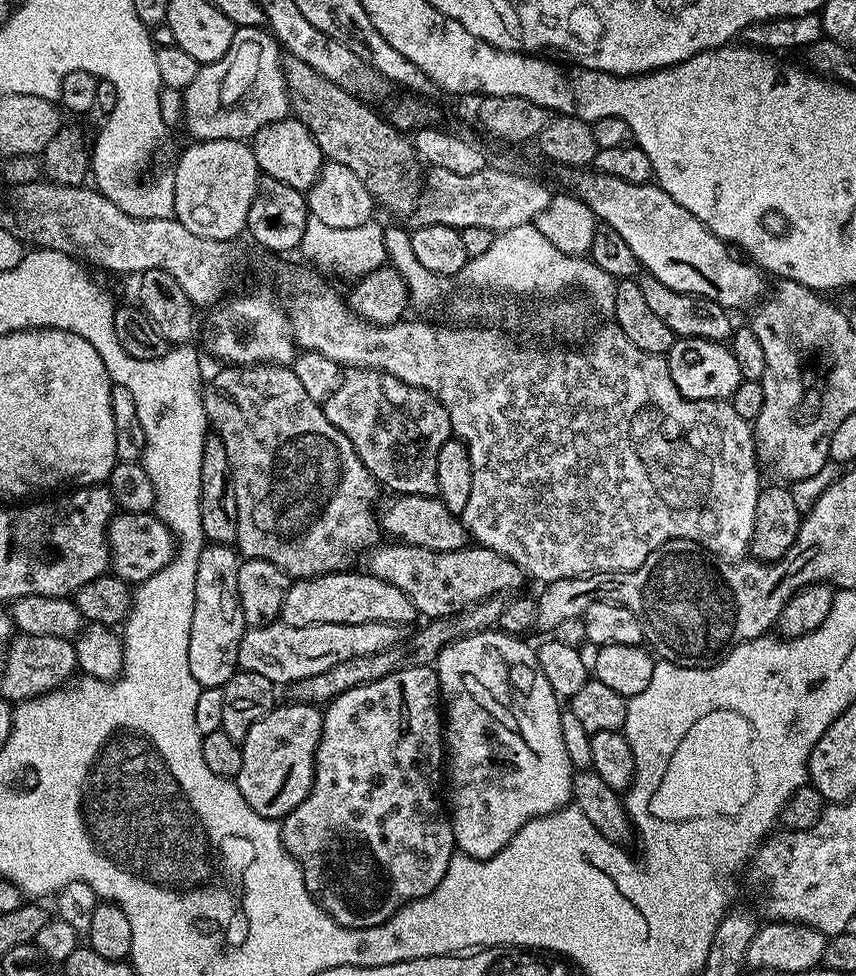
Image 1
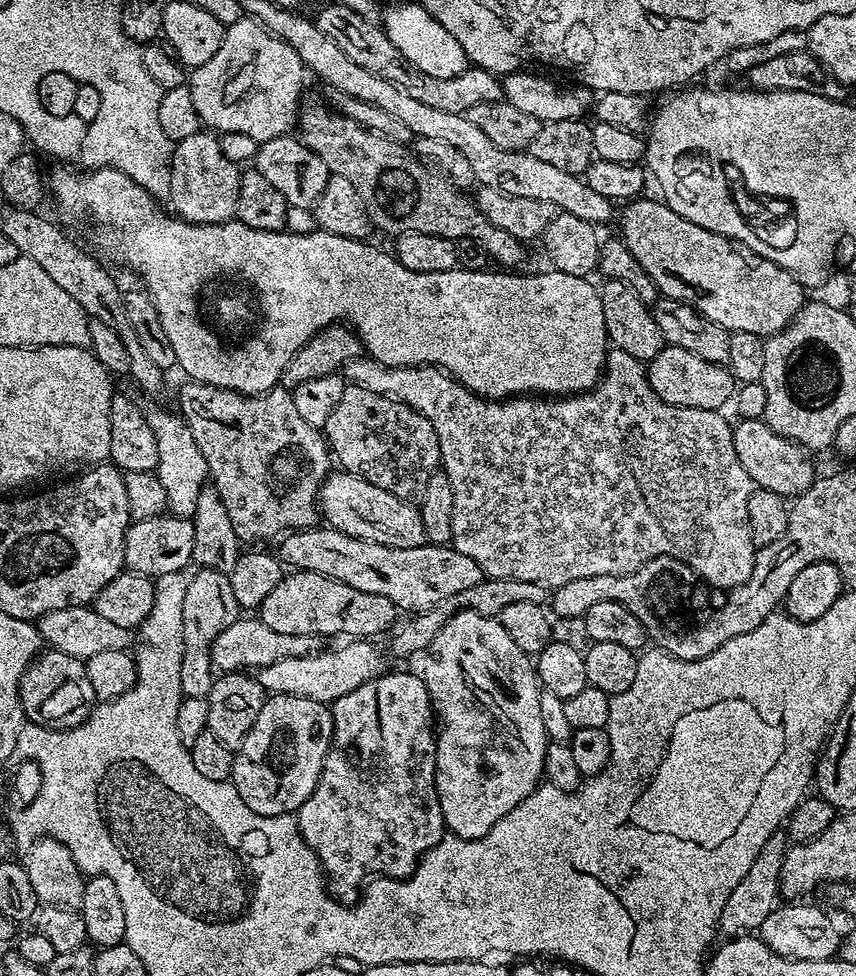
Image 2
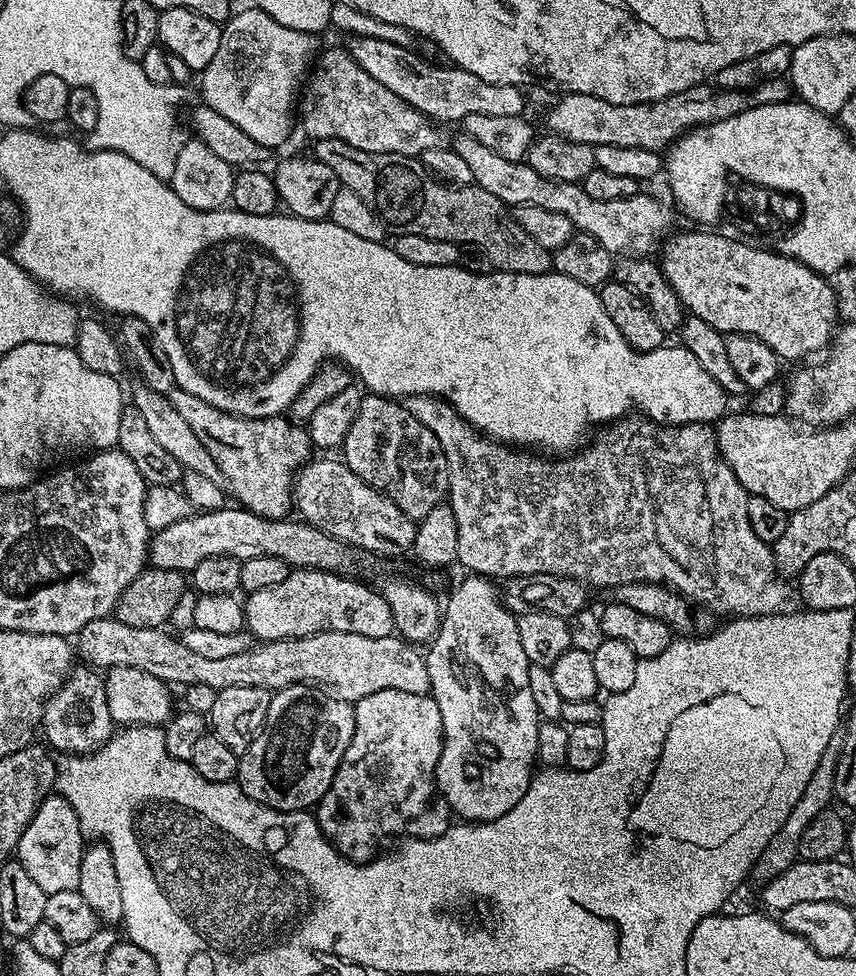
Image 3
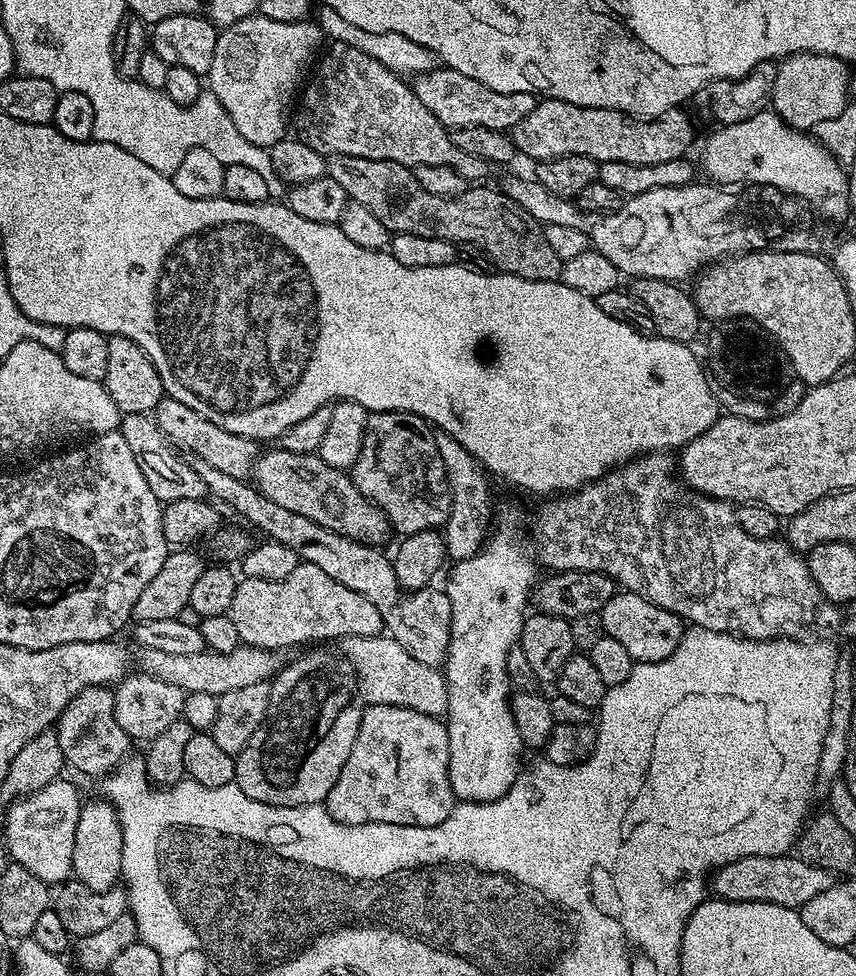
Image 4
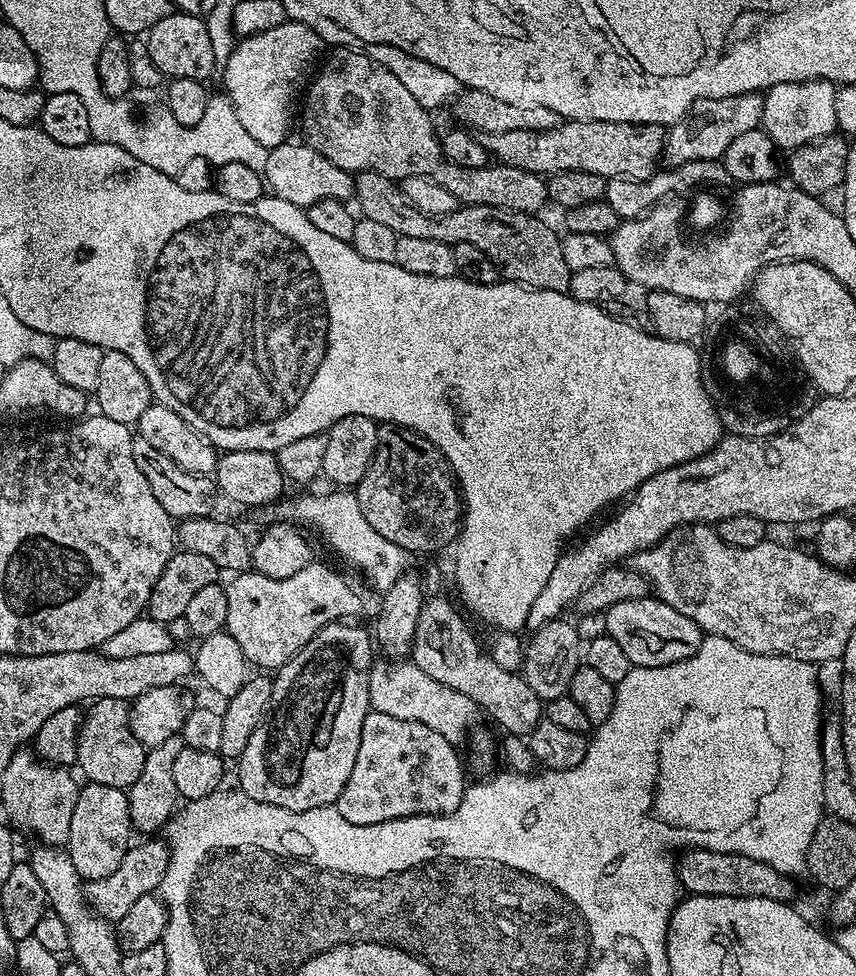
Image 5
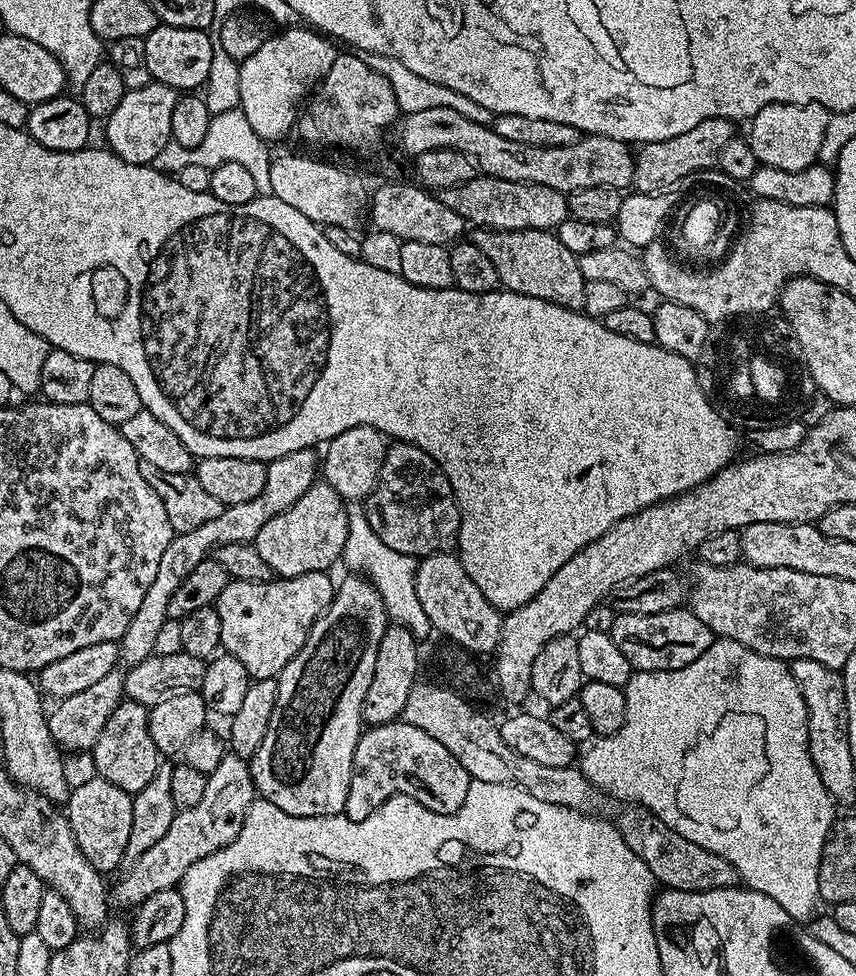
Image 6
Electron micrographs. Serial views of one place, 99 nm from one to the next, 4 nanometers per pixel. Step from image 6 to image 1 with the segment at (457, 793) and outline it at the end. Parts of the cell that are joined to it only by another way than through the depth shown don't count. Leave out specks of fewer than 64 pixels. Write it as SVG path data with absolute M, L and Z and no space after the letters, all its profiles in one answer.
M414 666L410 670L398 670L394 674L386 674L386 678L378 678L378 682L370 682L358 686L354 690L346 690L346 694L342 694L338 698L328 701L326 707L323 709L324 725L322 726L322 738L318 742L318 750L316 751L316 765L314 766L314 776L312 778L312 785L308 791L308 796L300 803L296 809L285 816L280 824L280 837L284 843L284 849L288 851L289 856L293 856L298 862L298 866L304 875L306 882L306 890L310 890L310 894L314 898L314 902L322 910L326 910L326 914L330 914L330 918L334 918L334 922L338 922L347 928L373 928L382 922L389 920L394 915L397 908L409 904L411 900L421 900L424 896L428 896L434 890L434 886L438 886L438 882L442 882L442 878L446 874L446 870L452 861L454 853L457 851L456 839L452 833L452 822L449 813L446 811L446 804L440 801L440 768L442 772L442 765L446 760L446 745L444 742L444 733L442 731L442 708L440 698L440 683L436 677L435 667L432 666Z

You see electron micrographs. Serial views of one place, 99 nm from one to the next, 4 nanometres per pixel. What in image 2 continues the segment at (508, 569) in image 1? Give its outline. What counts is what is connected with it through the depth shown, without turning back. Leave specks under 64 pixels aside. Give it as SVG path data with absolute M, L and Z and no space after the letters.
M327 526L289 532L279 544L278 556L285 565L334 578L346 586L354 586L354 590L382 594L382 598L390 598L401 613L408 612L404 614L419 614L436 608L438 602L446 602L446 598L454 598L454 594L462 594L462 590L470 590L470 586L478 586L478 582L485 579L483 569L474 558L443 544L425 542L413 548L382 546Z

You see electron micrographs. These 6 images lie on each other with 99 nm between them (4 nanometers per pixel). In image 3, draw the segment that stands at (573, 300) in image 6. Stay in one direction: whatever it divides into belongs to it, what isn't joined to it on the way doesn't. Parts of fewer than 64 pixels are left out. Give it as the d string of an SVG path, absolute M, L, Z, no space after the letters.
M324 139L314 145L313 155L336 174L341 187L353 190L370 210L375 212L385 229L393 235L422 234L422 238L442 238L446 242L454 242L461 246L471 246L490 258L493 269L498 272L514 274L542 274L552 268L552 253L547 252L511 214L509 205L502 203L490 190L482 190L479 183L449 186L436 179L432 173L424 169L423 164L414 156L392 154L374 154L350 146L340 139Z

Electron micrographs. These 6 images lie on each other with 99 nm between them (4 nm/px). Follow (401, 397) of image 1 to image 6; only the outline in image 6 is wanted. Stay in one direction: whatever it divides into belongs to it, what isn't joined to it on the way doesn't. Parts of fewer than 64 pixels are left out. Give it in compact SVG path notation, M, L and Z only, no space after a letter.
M389 443L388 453L382 462L382 474L362 507L371 529L386 546L398 550L400 554L423 558L435 552L452 552L460 539L460 507L454 490L438 462L434 462L434 458L430 458L430 454L417 444Z

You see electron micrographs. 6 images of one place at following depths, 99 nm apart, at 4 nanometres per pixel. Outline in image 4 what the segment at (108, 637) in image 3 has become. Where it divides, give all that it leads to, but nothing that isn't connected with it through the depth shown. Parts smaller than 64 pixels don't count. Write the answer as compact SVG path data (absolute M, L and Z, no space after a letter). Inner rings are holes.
M389 634L378 636L350 636L339 641L339 651L356 671L356 685L365 705L389 704L418 710L418 714L443 717L448 711L448 684L439 667L431 668L418 658L410 658L402 646ZM247 646L235 648L228 653L205 650L198 654L166 654L163 650L146 648L139 654L139 671L143 675L153 676L162 682L170 682L170 686L178 686L178 690L185 694L197 692L217 698L222 694L230 694L230 690L238 690L242 686L254 686L254 682L267 684L275 680L286 663L285 657L280 657L283 655L279 651Z

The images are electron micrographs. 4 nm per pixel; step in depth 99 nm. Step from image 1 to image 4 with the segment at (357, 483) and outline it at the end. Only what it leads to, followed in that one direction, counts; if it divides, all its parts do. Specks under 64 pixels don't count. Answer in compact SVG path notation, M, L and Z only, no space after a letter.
M166 394L158 402L154 419L164 437L176 446L184 443L192 451L193 457L208 462L210 466L214 466L215 469L225 474L233 475L236 479L244 480L251 477L258 455L257 441L248 440L238 434L230 434L226 430L214 426L214 422L210 422L210 418L202 418L202 414L190 410L190 406L182 406L182 402L178 402Z

